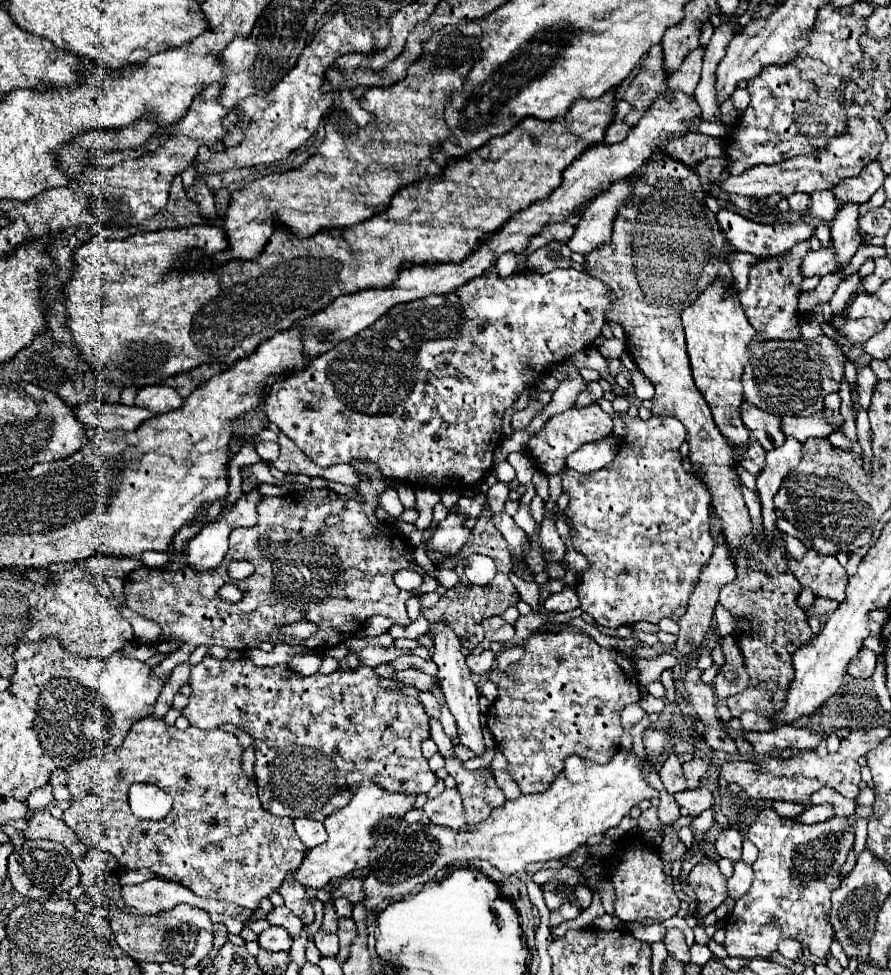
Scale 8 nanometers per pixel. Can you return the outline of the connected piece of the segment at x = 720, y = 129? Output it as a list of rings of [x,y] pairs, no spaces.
[[[701,120],[699,132],[709,134],[709,136],[715,136],[715,138],[723,138],[727,134],[725,132],[725,124],[721,124],[721,122],[707,122],[707,120]]]

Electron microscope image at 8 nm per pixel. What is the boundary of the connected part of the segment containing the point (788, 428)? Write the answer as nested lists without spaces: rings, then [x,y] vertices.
[[[827,408],[805,418],[791,416],[781,420],[785,436],[793,436],[799,442],[805,442],[807,438],[829,438],[829,434],[841,428],[843,422],[845,418],[841,416],[841,412],[831,412]]]

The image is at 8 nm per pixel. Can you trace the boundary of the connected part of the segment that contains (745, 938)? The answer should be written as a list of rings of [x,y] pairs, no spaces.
[[[763,808],[751,824],[747,838],[757,846],[759,858],[753,864],[753,884],[745,896],[741,896],[735,902],[735,908],[731,916],[725,922],[725,948],[733,956],[745,956],[751,958],[771,958],[777,952],[779,940],[799,940],[803,942],[811,954],[825,958],[829,952],[829,946],[833,942],[833,928],[825,920],[831,908],[831,892],[841,882],[841,866],[847,860],[847,852],[853,848],[853,832],[855,826],[849,824],[849,818],[835,816],[833,820],[821,822],[821,824],[795,824],[795,822],[783,822],[779,814],[771,808]]]

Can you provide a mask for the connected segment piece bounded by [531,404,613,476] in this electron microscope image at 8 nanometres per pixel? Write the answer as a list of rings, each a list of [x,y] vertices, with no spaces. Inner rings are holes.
[[[589,404],[583,410],[581,408],[571,408],[567,412],[551,416],[543,428],[531,436],[531,458],[535,460],[537,468],[545,472],[547,476],[559,474],[563,470],[563,462],[567,454],[573,454],[579,450],[579,446],[587,442],[595,442],[607,434],[613,432],[613,420],[609,414],[605,414],[597,404]]]

